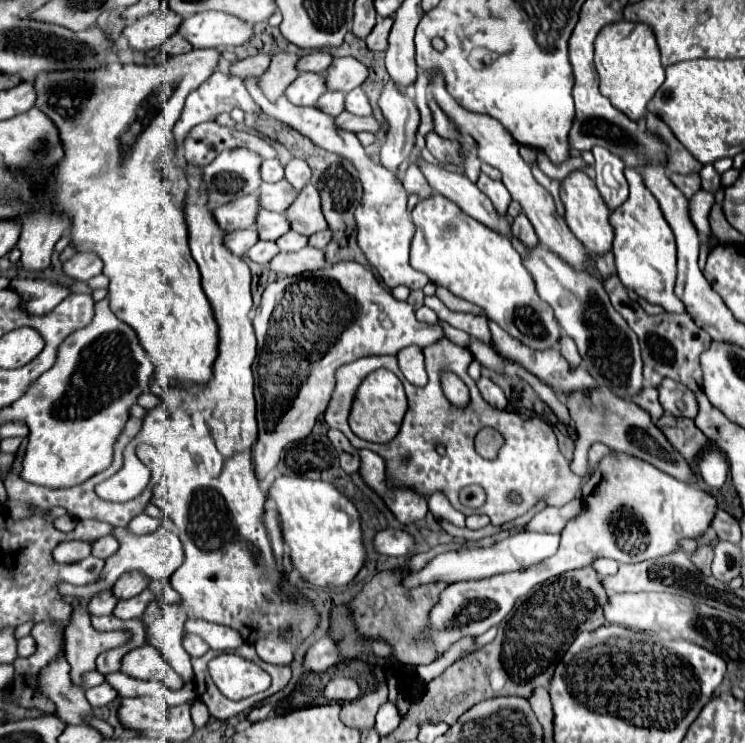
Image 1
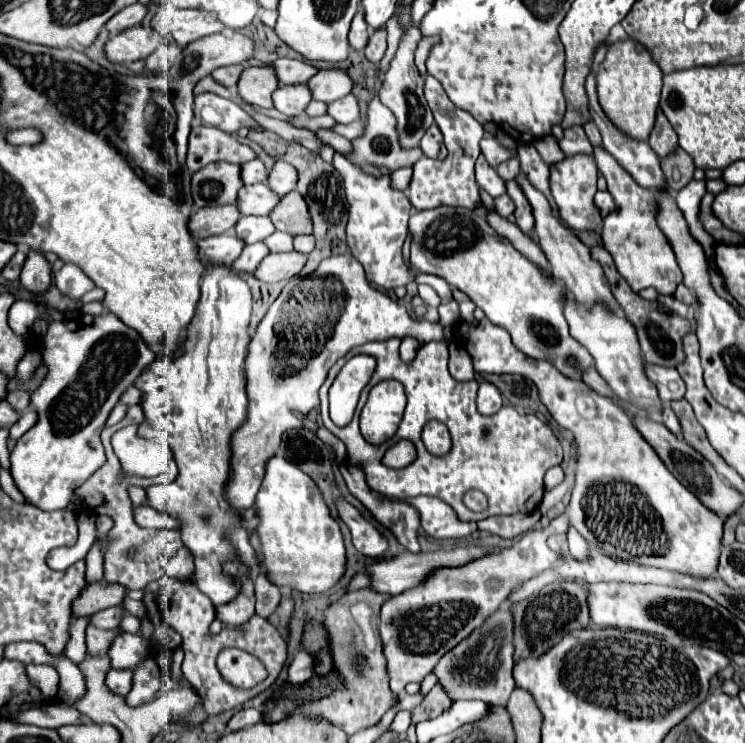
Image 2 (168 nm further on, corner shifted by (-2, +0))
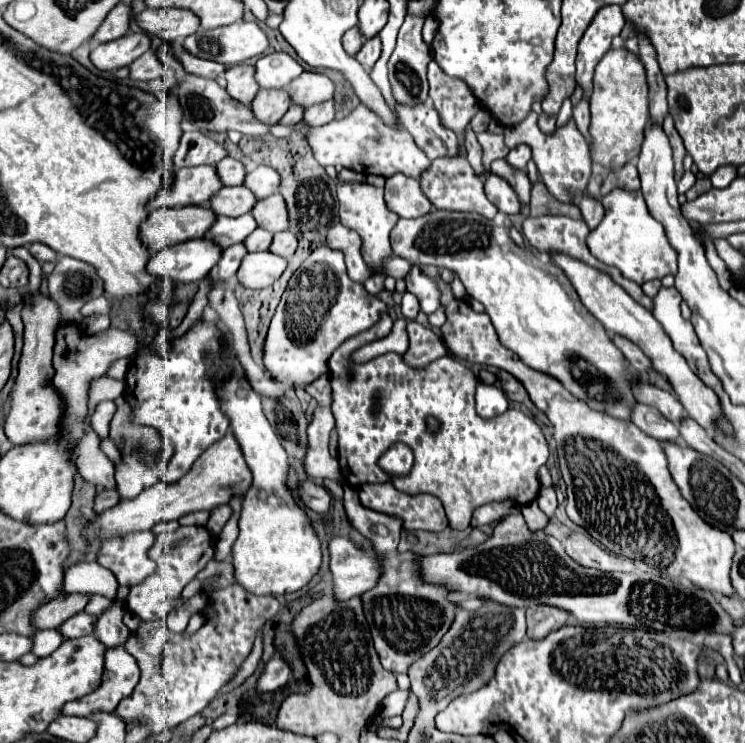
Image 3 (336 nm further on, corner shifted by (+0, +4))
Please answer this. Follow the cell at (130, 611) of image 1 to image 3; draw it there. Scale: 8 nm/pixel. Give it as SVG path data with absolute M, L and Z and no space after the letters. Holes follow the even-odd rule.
M77 613L75 617L71 617L69 621L65 621L59 629L63 635L69 637L81 637L81 635L89 635L95 631L95 615L89 615L89 613Z

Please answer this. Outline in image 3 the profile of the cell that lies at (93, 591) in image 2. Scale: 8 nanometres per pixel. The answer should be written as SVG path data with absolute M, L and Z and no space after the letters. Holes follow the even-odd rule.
M63 593L57 599L45 603L37 615L33 615L33 623L39 629L57 629L69 617L81 613L89 603L89 593Z

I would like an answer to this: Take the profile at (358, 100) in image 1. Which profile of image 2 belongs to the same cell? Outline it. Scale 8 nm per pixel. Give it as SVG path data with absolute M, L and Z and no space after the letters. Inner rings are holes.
M345 95L339 101L333 101L327 105L327 115L333 117L337 123L353 123L355 119L359 119L359 107L357 107L357 99L353 95Z

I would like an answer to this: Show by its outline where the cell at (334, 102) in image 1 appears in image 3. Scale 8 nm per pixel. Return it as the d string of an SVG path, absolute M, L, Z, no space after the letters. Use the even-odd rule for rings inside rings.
M291 105L289 111L281 119L281 125L295 125L295 123L299 123L303 119L303 113L305 113L303 105Z

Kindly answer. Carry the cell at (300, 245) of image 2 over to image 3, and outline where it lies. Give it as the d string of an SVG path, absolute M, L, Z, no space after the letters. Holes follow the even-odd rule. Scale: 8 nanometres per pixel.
M281 231L281 233L275 233L273 245L271 245L269 249L271 249L273 253L289 259L289 257L295 253L297 245L299 245L299 239L297 239L295 233L291 233L291 231Z

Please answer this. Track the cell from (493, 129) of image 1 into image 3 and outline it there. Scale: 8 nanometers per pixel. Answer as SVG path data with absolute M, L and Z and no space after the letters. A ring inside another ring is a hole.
M553 251L551 257L553 257L553 263L559 265L565 271L565 275L569 277L569 281L573 283L573 287L575 287L577 295L581 297L581 303L587 307L587 311L593 317L597 317L609 333L617 333L621 337L627 337L635 345L639 345L641 351L653 361L655 369L659 373L663 373L671 381L681 405L685 407L685 411L687 411L687 415L691 419L701 423L701 427L705 427L707 431L711 431L713 429L713 421L719 419L719 427L729 431L729 425L721 419L721 407L719 407L717 395L709 387L705 387L701 383L701 379L697 379L697 375L689 369L687 361L683 359L683 355L679 355L673 349L673 345L669 343L669 337L665 335L665 331L661 331L661 325L657 323L657 319L653 319L651 311L647 311L645 307L635 303L629 297L629 293L611 279L609 273L599 271L595 267L589 267L587 263L579 263L577 259L573 259L573 257L565 255L565 253Z

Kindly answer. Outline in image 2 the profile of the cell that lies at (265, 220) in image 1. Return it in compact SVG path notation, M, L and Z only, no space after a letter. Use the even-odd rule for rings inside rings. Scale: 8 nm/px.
M241 217L239 223L235 225L235 235L237 239L243 239L245 245L263 241L273 231L275 227L269 217Z

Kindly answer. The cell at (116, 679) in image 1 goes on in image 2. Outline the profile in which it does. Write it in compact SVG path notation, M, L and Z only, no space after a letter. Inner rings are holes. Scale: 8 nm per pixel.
M89 617L83 619L73 619L71 627L69 627L69 641L67 641L67 651L63 651L63 655L67 659L71 659L73 663L81 663L81 659L85 659L85 629L89 625Z

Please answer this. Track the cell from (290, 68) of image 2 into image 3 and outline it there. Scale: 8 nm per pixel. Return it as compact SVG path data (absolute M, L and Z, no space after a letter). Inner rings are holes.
M271 53L257 59L257 83L265 89L285 89L303 73L303 67L287 53Z

